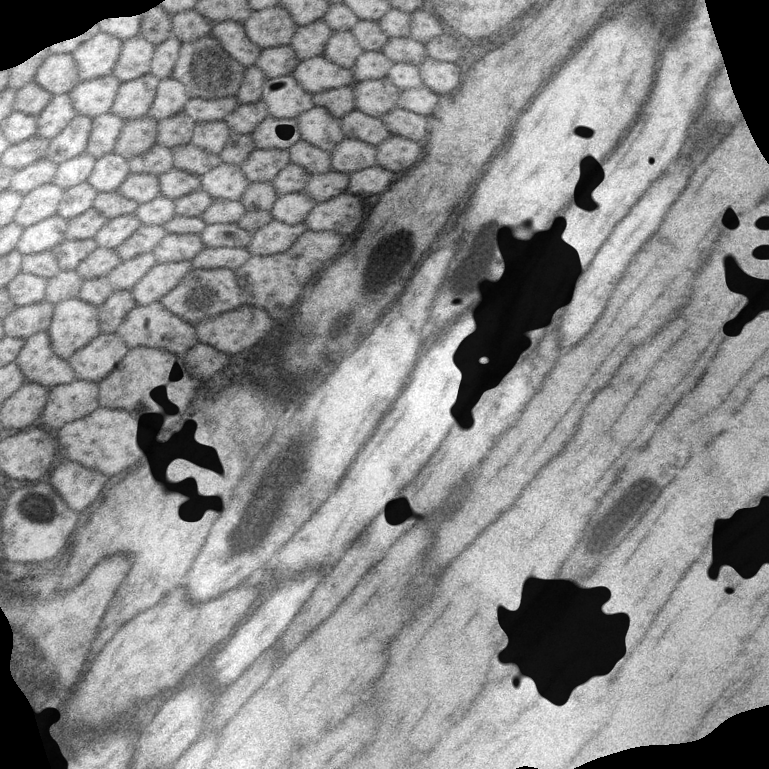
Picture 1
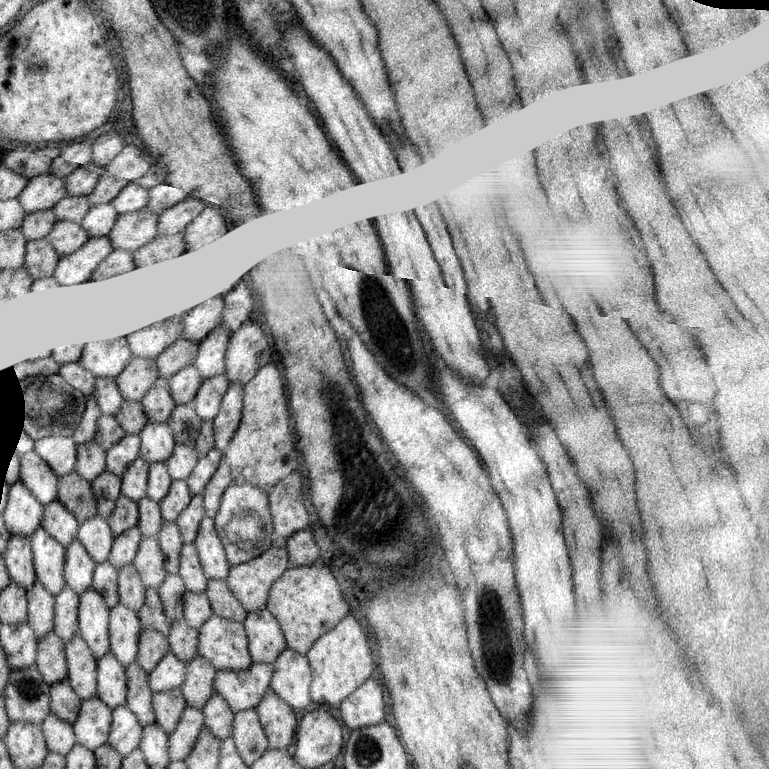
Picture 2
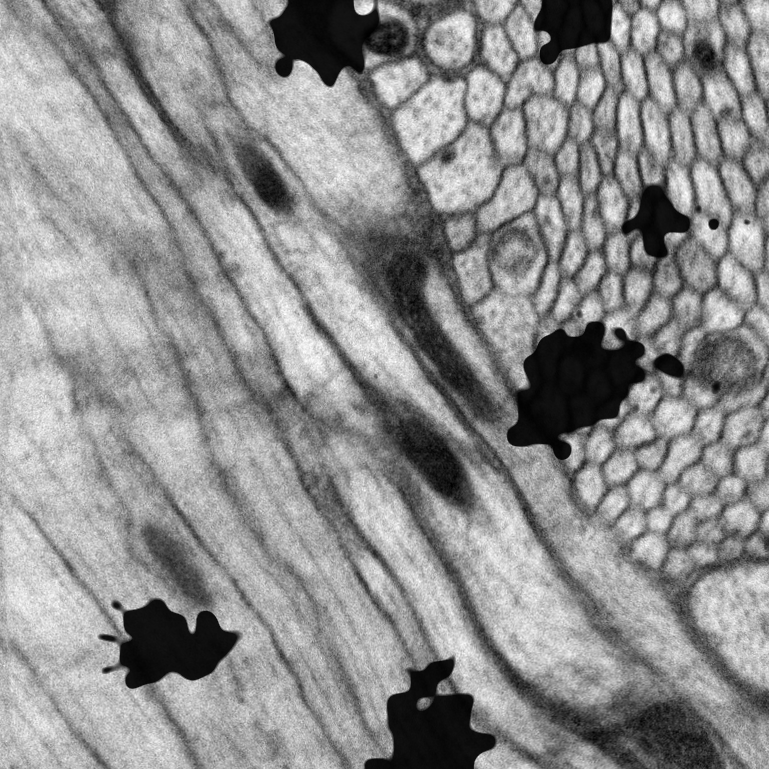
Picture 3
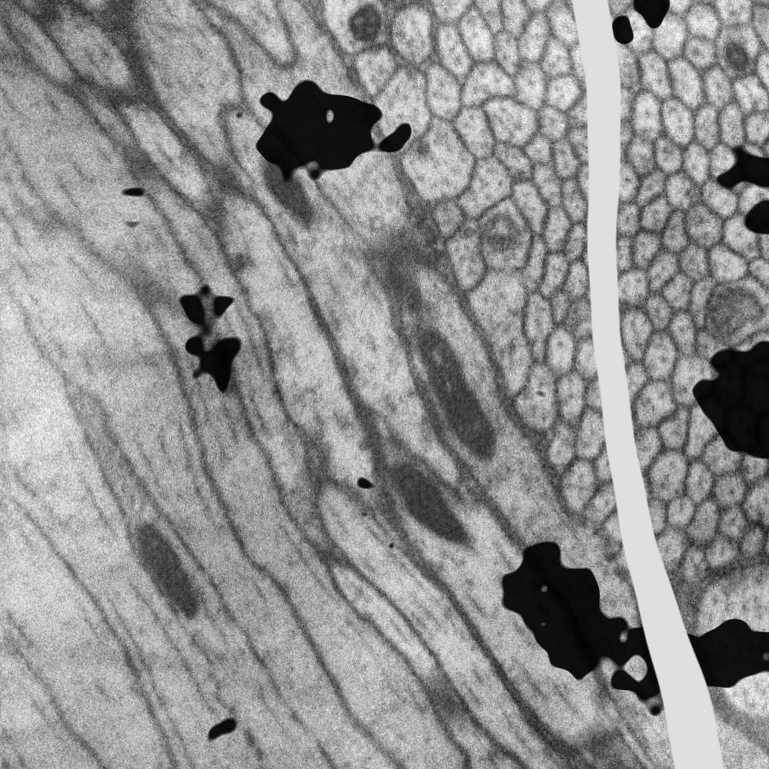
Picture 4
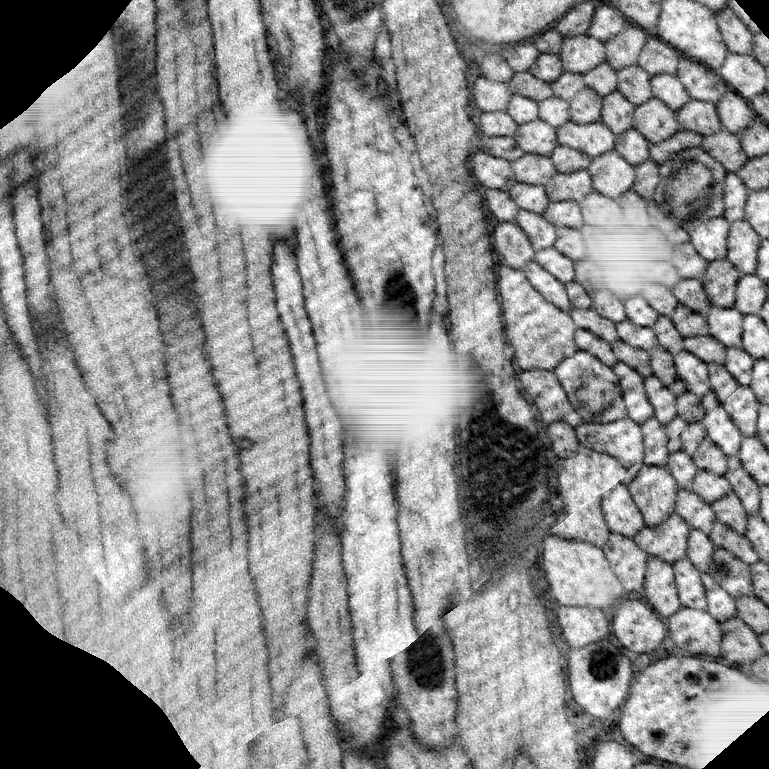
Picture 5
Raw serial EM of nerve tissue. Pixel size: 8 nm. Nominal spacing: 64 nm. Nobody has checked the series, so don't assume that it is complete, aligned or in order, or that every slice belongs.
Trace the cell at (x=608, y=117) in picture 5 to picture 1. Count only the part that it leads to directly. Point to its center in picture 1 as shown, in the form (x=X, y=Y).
(x=308, y=40)

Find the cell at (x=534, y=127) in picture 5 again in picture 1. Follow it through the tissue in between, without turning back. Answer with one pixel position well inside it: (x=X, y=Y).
(x=378, y=96)

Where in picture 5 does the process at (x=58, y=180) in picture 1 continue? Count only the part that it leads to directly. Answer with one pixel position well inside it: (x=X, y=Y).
(x=758, y=338)

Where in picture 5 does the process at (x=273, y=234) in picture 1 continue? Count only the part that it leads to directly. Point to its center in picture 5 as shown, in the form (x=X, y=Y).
(x=546, y=282)

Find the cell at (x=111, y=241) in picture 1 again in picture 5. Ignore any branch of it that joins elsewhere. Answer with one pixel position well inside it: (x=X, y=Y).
(x=694, y=373)

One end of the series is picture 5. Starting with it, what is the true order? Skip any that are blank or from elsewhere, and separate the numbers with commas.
5, 2, 3, 4, 1

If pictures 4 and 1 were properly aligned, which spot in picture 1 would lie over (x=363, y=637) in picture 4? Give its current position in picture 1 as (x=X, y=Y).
(x=619, y=308)

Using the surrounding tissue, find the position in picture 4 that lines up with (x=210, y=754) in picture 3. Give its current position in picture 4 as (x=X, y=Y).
(x=186, y=750)

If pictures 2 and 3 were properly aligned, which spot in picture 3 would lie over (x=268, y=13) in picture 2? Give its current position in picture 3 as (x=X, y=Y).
(x=538, y=728)

